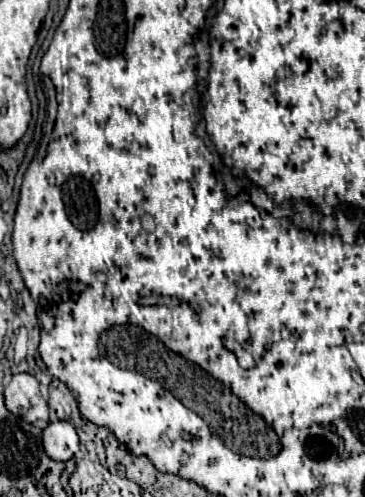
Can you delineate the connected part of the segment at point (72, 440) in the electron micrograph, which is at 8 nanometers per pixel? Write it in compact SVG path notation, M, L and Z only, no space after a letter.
M55 421L43 429L43 447L55 461L69 461L79 451L79 437L69 421Z

